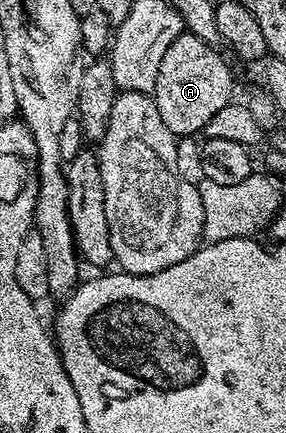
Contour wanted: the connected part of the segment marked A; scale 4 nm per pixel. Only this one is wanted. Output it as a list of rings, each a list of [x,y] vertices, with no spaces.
[[[185,33],[179,35],[162,56],[154,98],[162,121],[166,121],[166,129],[177,137],[192,137],[203,132],[206,121],[210,121],[222,105],[233,102],[232,71],[216,49],[197,35]]]

